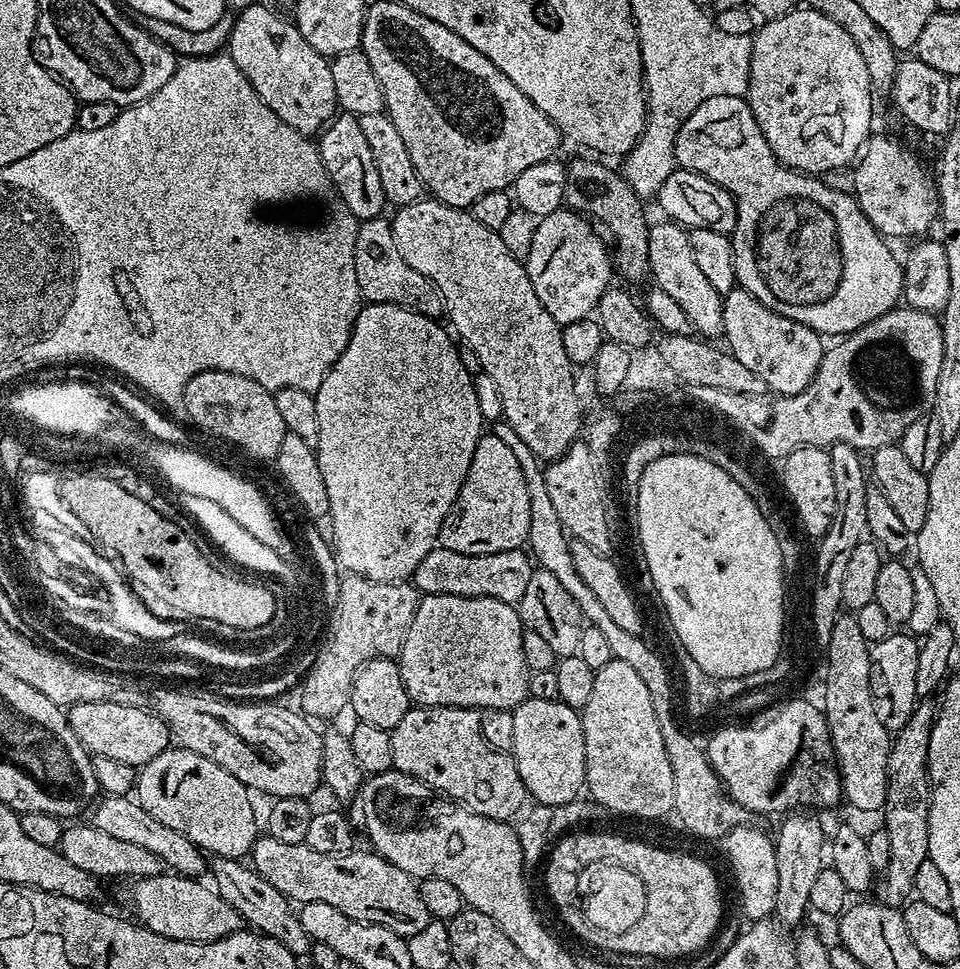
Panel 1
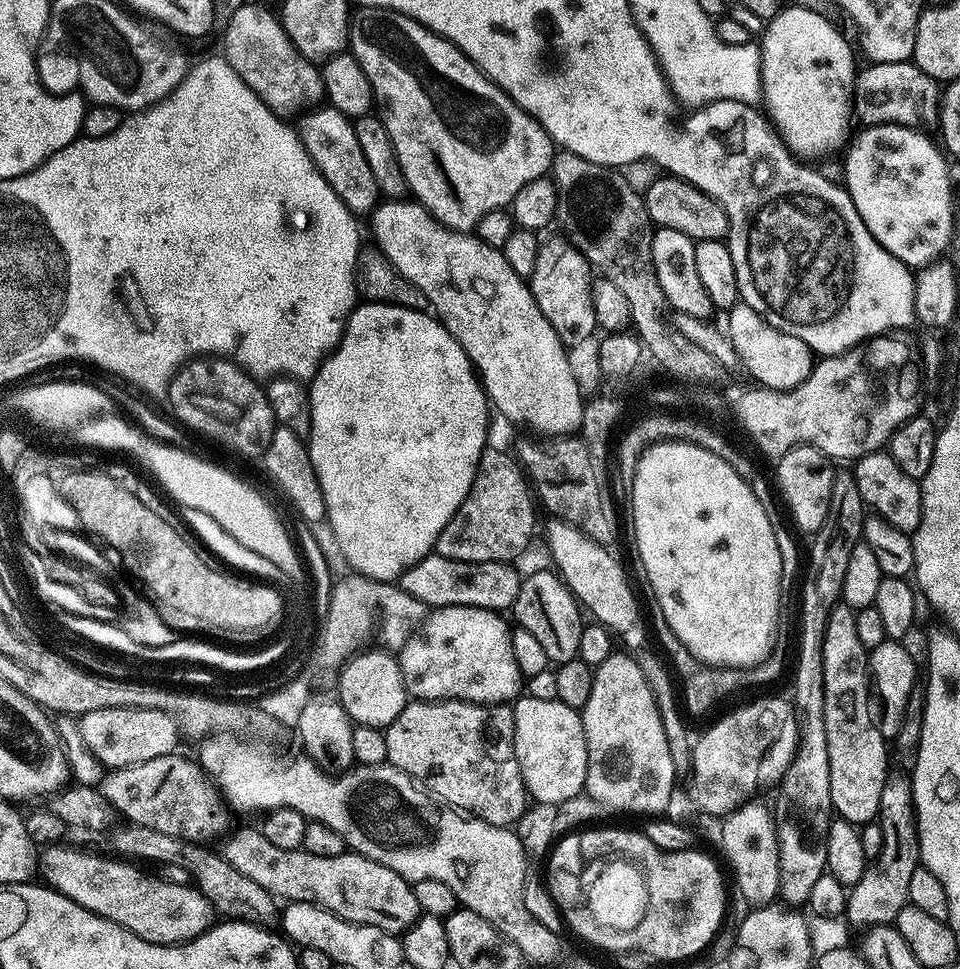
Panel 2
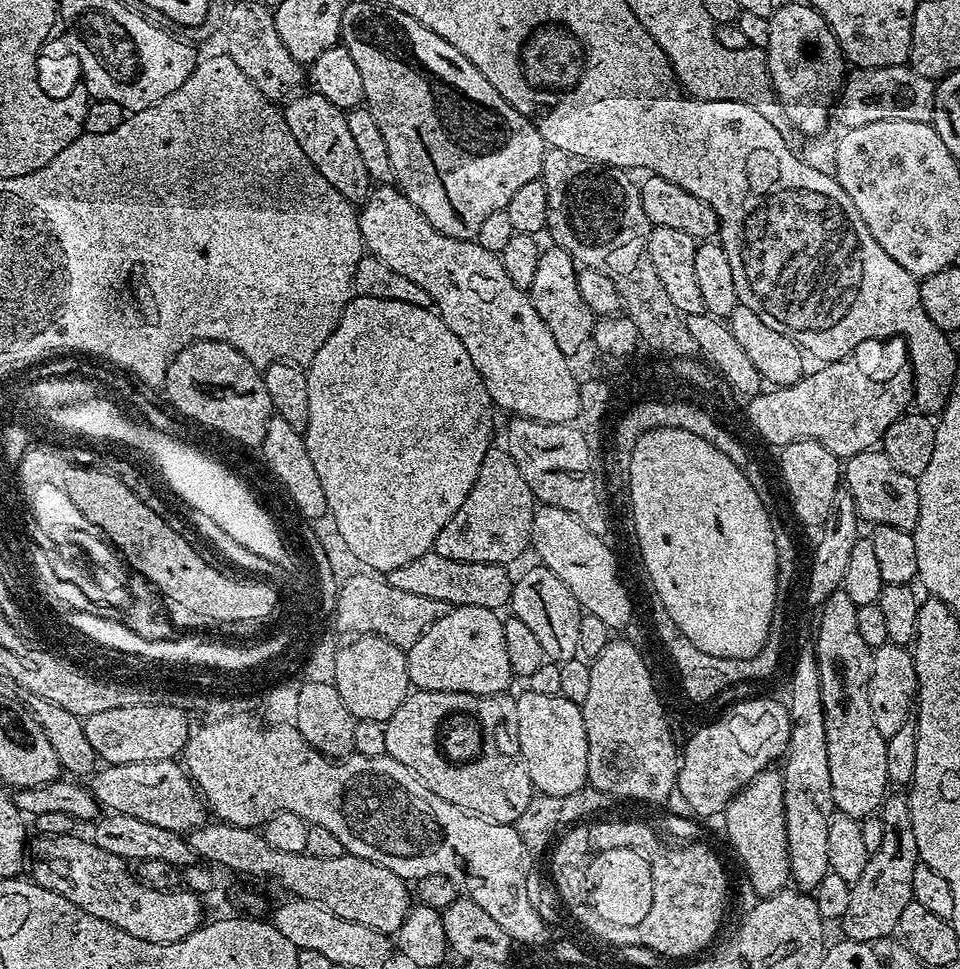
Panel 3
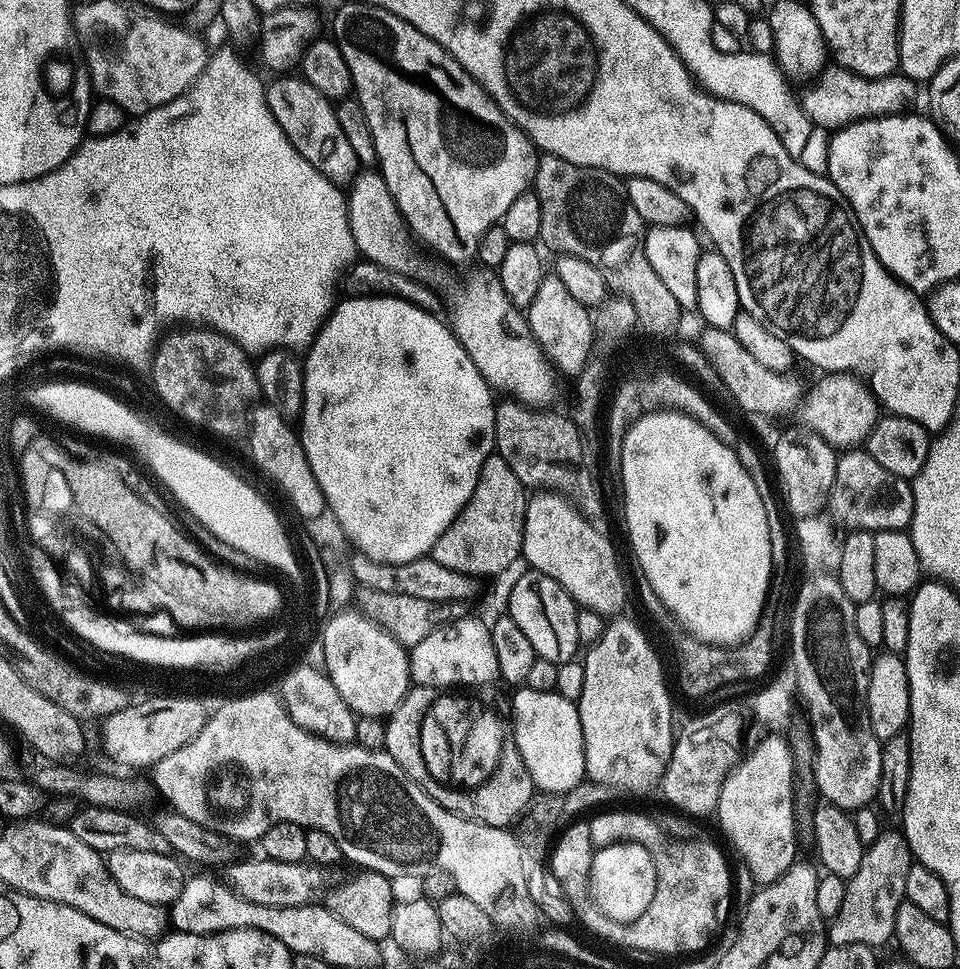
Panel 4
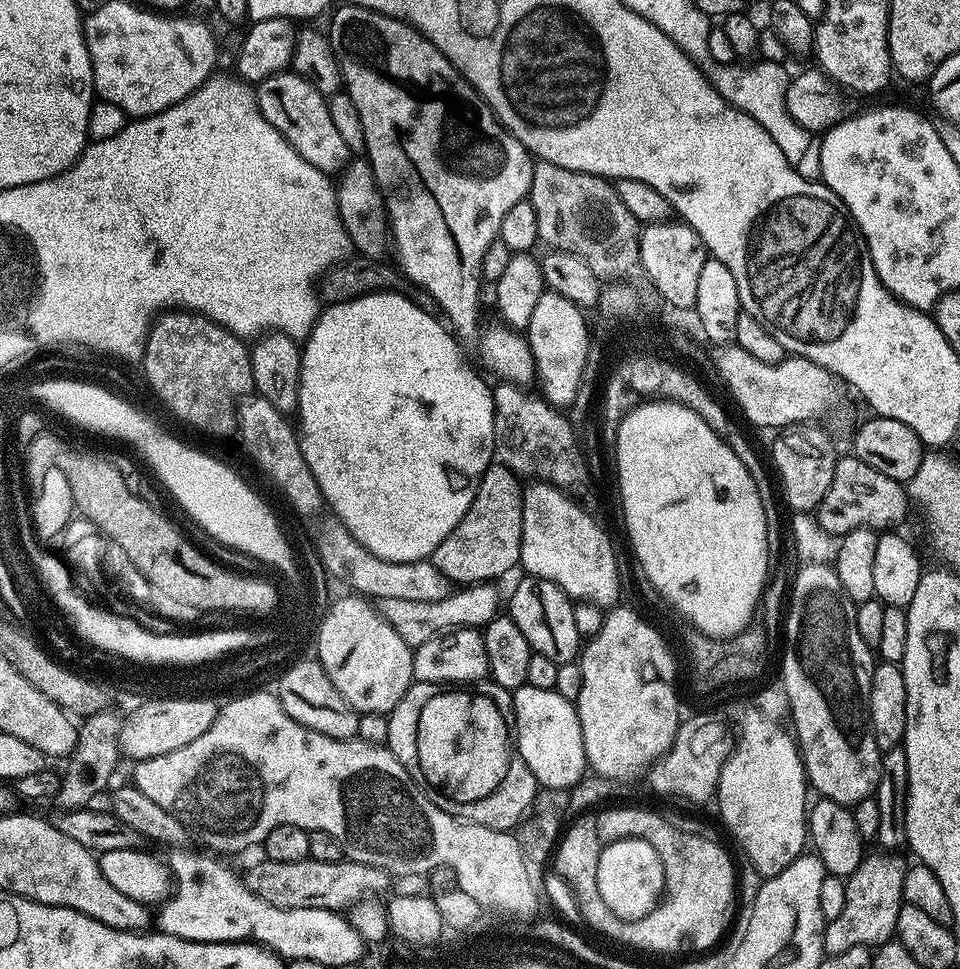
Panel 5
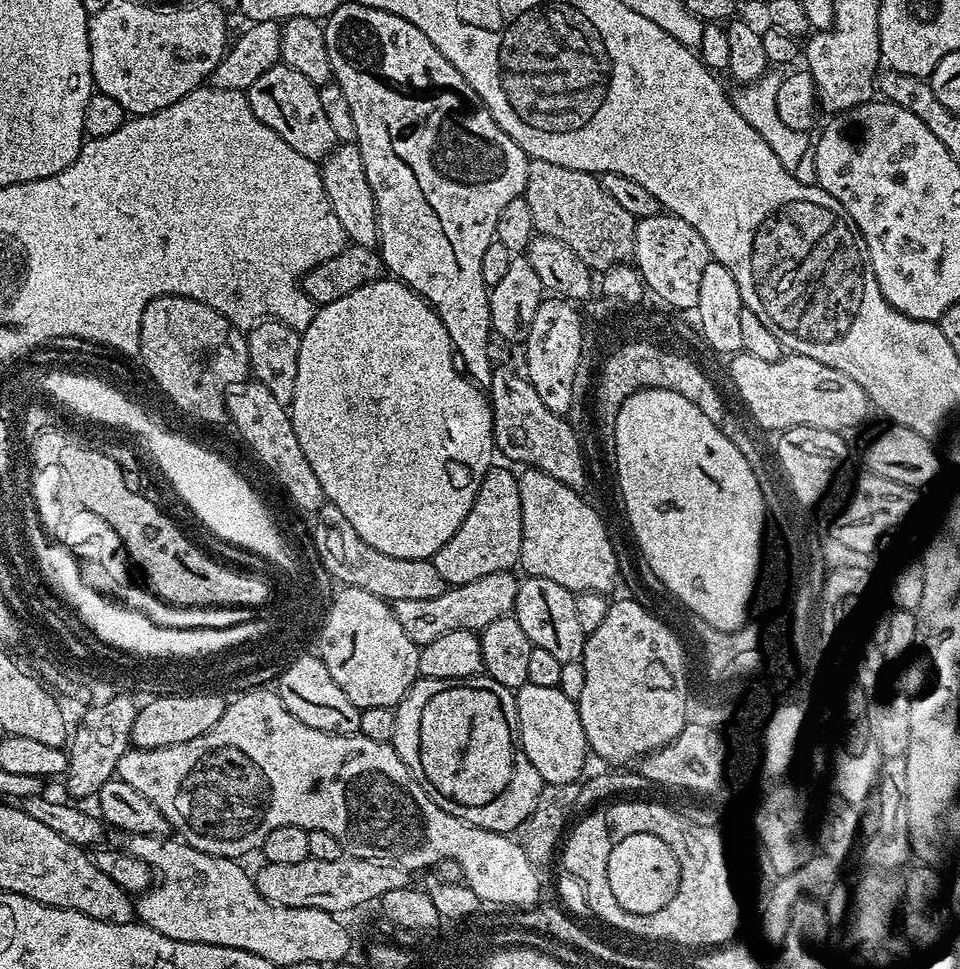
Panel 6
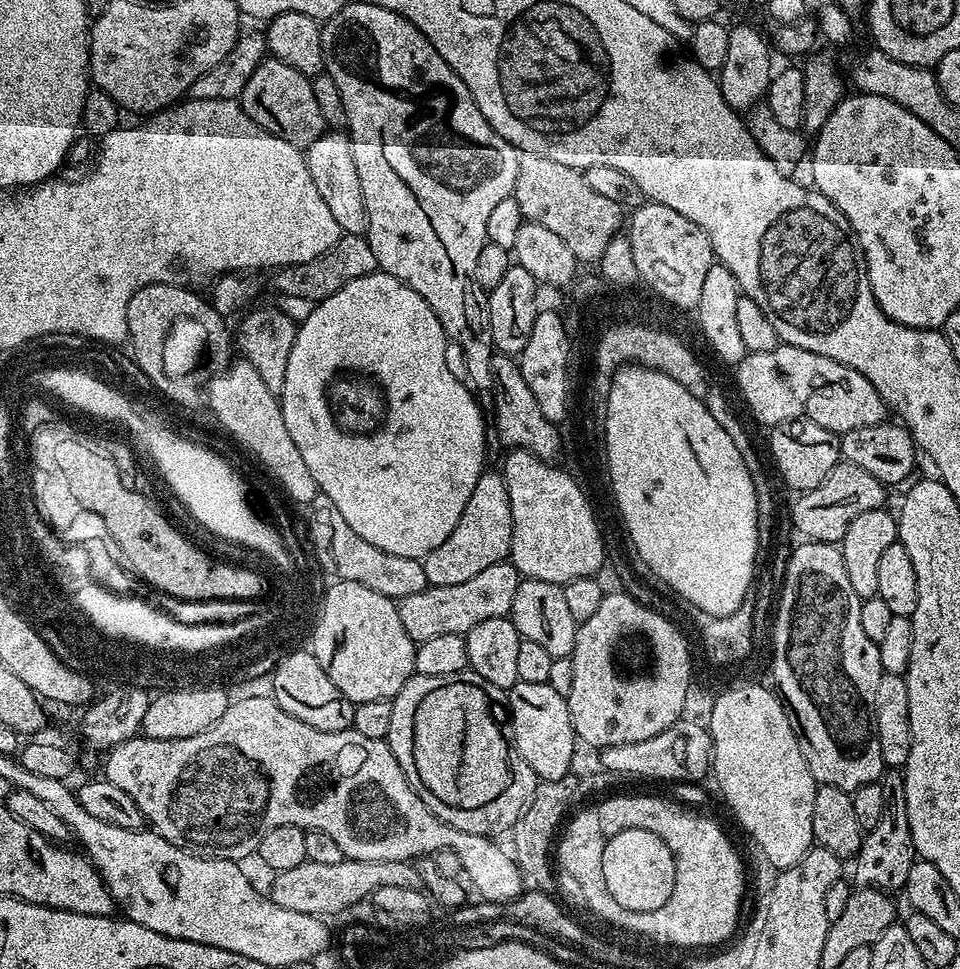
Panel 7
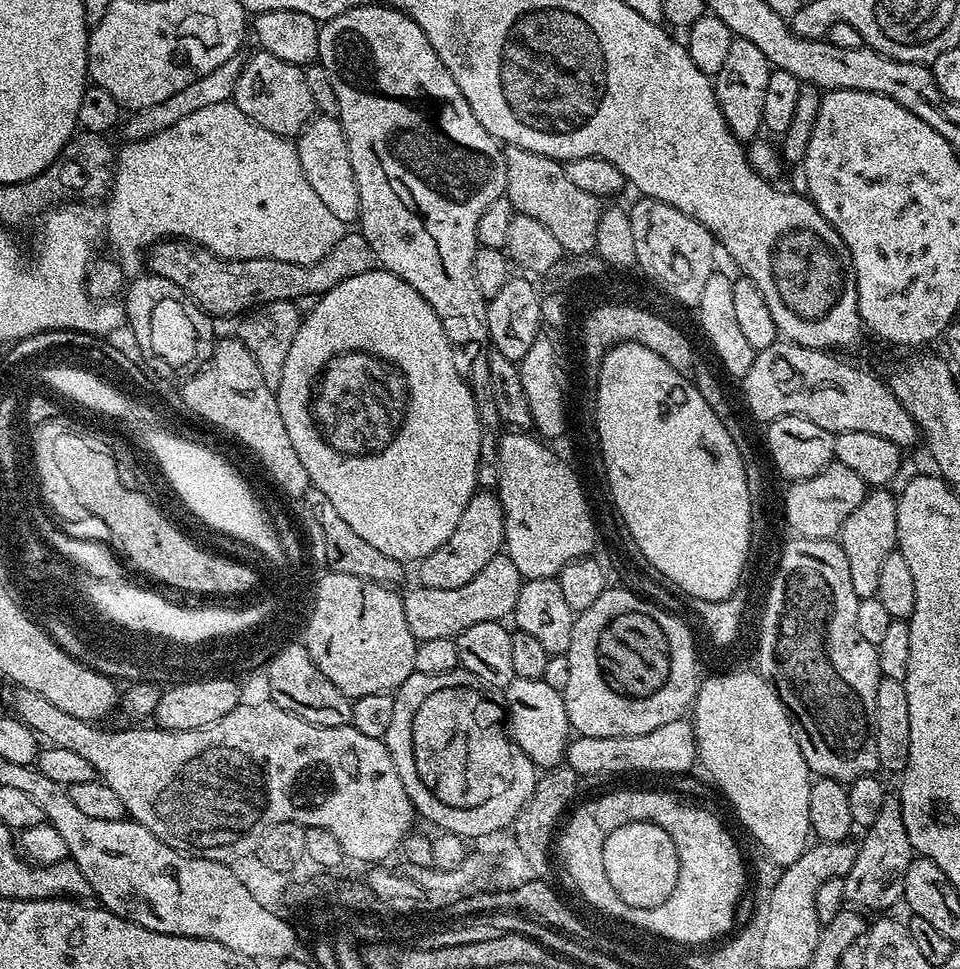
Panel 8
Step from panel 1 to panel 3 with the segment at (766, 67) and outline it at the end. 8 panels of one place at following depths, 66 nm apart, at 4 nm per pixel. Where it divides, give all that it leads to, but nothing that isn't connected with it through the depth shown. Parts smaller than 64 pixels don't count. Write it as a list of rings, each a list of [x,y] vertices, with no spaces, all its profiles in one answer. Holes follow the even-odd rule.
[[[811,3],[784,4],[773,11],[769,22],[770,38],[766,49],[768,61],[768,83],[771,91],[776,92],[776,100],[784,111],[784,116],[801,132],[804,138],[820,136],[828,127],[830,108],[827,108],[828,99],[839,93],[846,79],[846,61],[840,51],[840,43],[836,36],[829,30],[828,24],[812,7]]]

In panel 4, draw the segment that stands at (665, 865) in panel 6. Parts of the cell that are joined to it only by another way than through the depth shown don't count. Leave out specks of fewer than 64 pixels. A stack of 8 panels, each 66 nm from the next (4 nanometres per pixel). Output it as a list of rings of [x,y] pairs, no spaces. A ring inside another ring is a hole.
[[[611,844],[605,848],[595,849],[592,853],[592,865],[588,868],[588,893],[592,896],[592,903],[606,914],[606,918],[614,918],[614,922],[633,924],[638,917],[654,902],[656,889],[656,871],[654,858],[642,846],[637,844]]]

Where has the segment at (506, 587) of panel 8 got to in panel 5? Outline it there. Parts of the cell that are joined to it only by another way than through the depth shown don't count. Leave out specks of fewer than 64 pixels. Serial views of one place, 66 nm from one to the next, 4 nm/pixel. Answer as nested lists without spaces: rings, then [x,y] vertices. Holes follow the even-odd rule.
[[[477,582],[453,591],[451,596],[438,602],[414,602],[407,598],[382,598],[375,601],[374,607],[387,624],[398,633],[408,647],[416,649],[430,638],[447,634],[454,628],[483,629],[496,615],[500,596],[496,593],[497,585],[492,582]]]

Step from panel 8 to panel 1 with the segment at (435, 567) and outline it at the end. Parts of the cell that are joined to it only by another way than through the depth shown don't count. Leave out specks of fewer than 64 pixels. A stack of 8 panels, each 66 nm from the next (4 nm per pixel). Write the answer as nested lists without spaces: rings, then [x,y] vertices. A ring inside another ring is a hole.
[[[494,434],[481,435],[466,474],[462,490],[440,527],[439,547],[455,550],[458,554],[502,554],[506,550],[524,548],[530,530],[530,490],[526,490],[526,478],[518,458],[506,447],[506,442]]]

